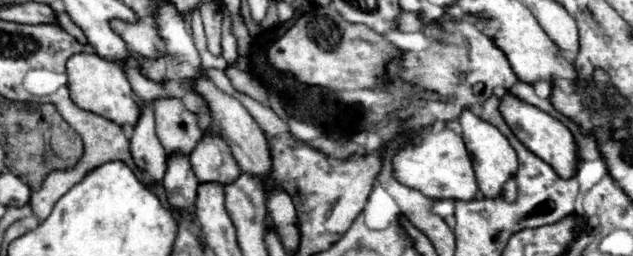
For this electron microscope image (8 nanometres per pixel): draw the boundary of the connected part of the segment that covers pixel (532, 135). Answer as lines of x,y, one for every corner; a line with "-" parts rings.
504,96
502,104
500,104
500,112
506,120
506,124
510,126
510,130
516,134
516,138
528,146
528,150
532,150
538,158
544,158
544,162
548,162
556,174
560,174
560,178
572,178
578,170
578,144
572,136
572,132
556,118
552,118
550,114
538,110
536,106
530,106
514,96

